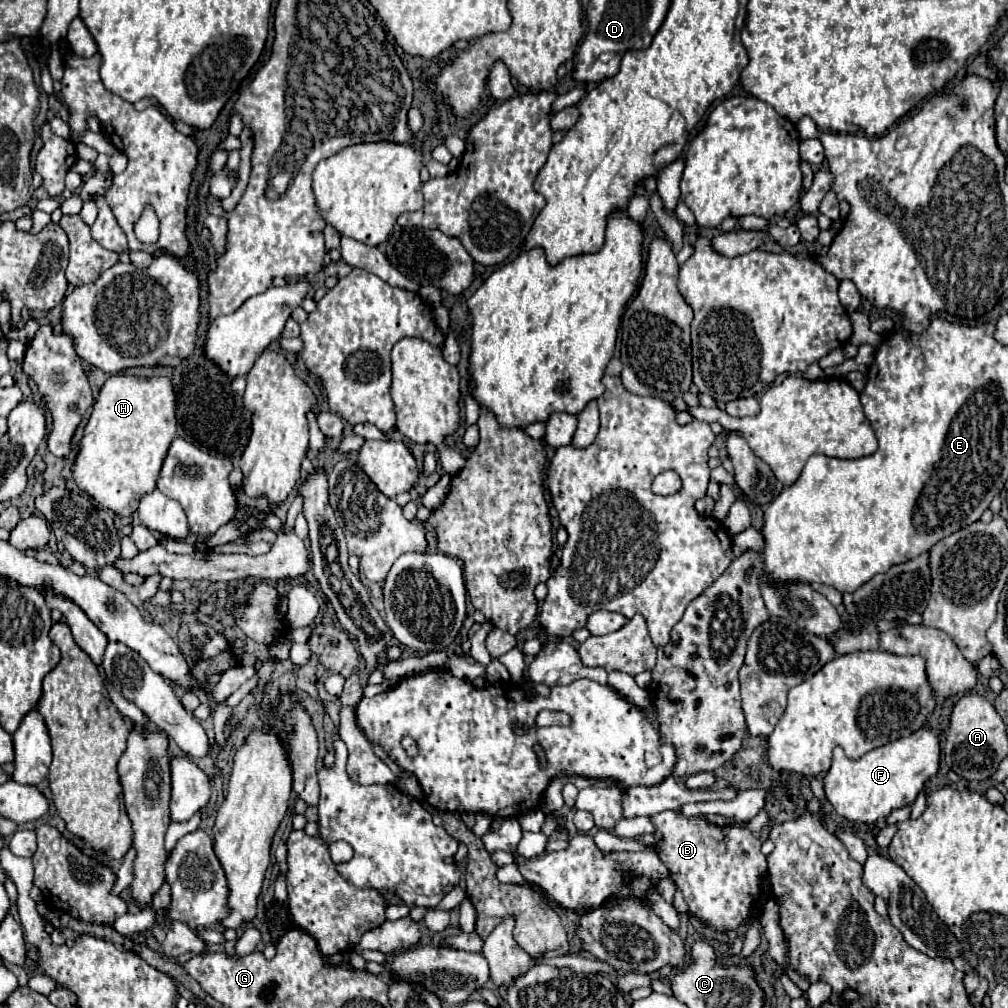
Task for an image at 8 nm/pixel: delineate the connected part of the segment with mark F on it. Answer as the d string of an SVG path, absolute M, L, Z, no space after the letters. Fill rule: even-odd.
M919 728L911 736L875 748L857 760L849 760L837 746L833 750L833 764L823 778L825 796L839 816L851 822L875 824L879 820L885 820L893 810L911 806L915 802L923 786L937 776L939 756L941 732L933 728Z

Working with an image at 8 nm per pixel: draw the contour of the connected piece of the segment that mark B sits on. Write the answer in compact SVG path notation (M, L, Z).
M667 810L667 812L655 814L651 816L651 822L655 826L657 854L661 862L667 866L675 886L683 892L685 902L689 904L691 916L695 916L699 922L713 928L715 932L733 932L745 920L749 920L761 896L763 878L767 876L767 862L765 862L765 854L761 852L761 838L753 836L753 832L743 824L719 826L709 822L705 816L687 818L679 810Z

